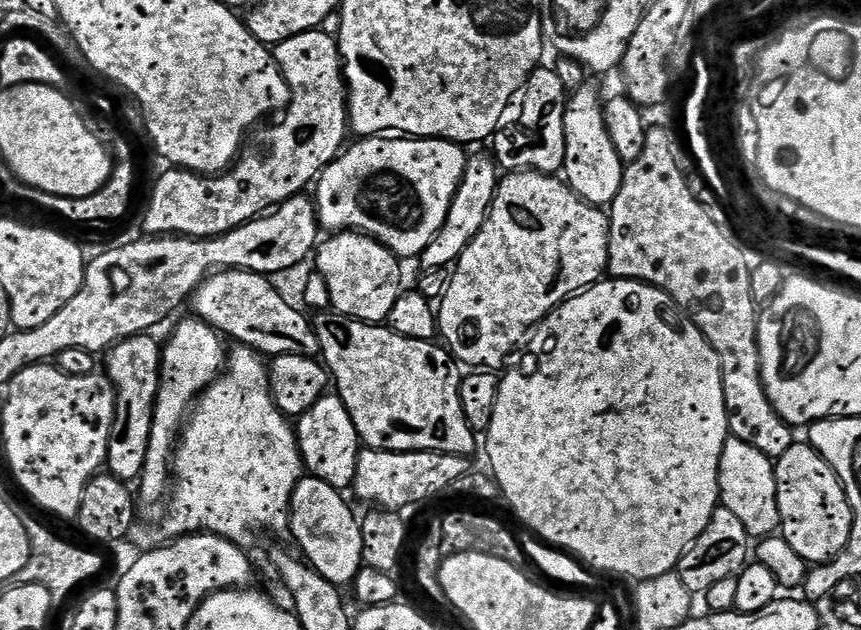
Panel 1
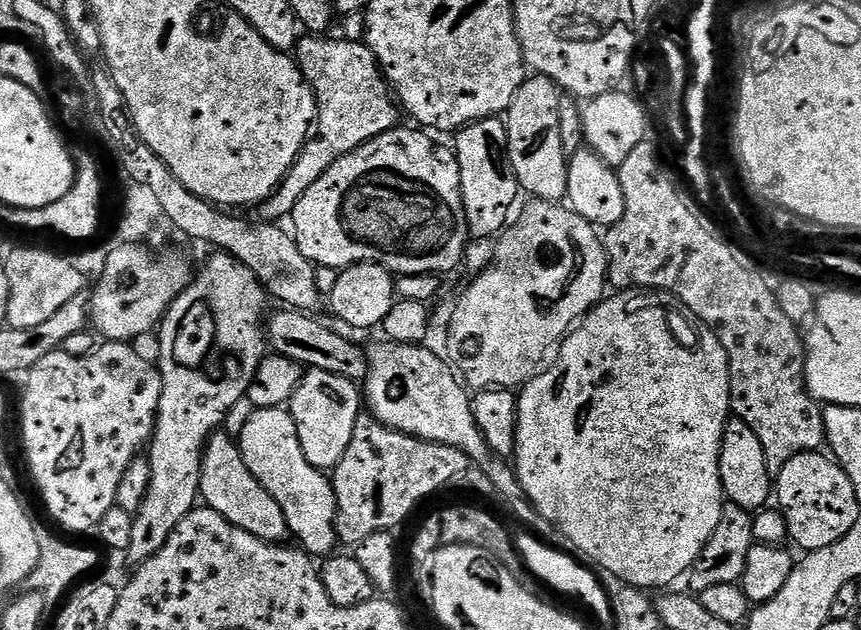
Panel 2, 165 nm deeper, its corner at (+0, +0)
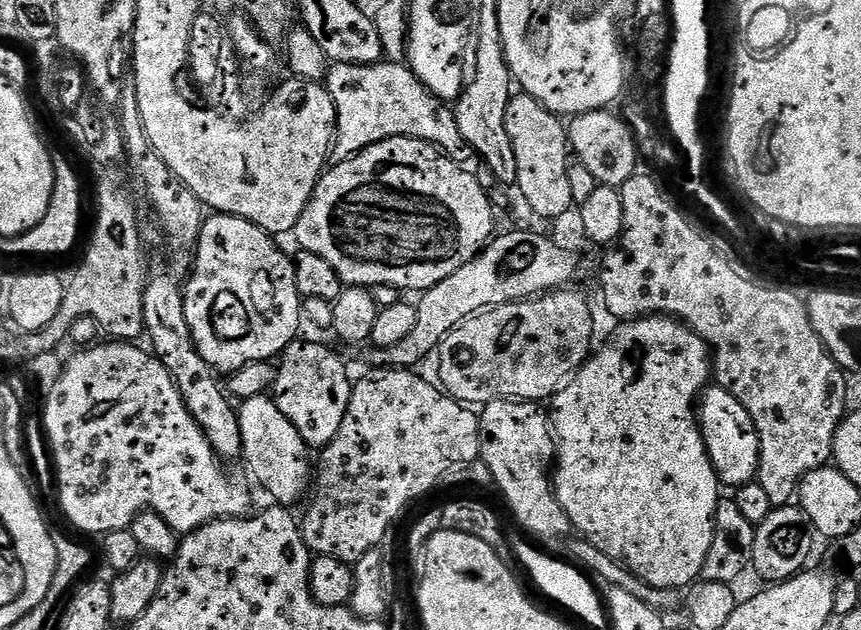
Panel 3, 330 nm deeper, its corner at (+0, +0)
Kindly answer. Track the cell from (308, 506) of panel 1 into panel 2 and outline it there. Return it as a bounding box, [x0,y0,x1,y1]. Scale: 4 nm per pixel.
[238,407,337,558]

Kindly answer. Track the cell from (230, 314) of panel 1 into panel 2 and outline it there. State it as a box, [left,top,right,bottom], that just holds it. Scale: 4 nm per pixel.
[266,310,368,381]

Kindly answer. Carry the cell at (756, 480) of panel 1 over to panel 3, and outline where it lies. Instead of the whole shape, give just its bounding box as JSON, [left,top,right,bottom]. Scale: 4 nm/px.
[696,386,760,490]

